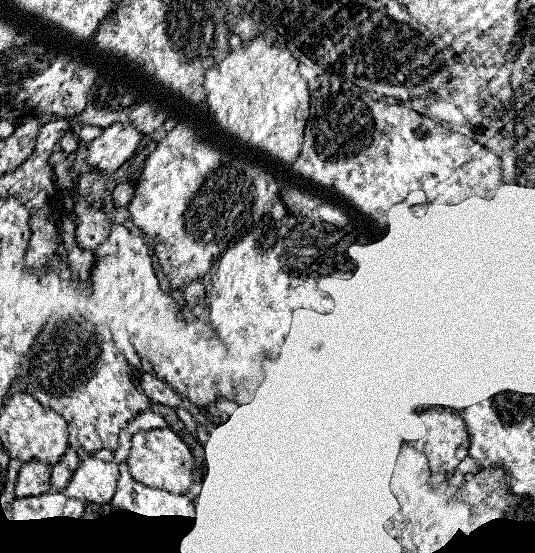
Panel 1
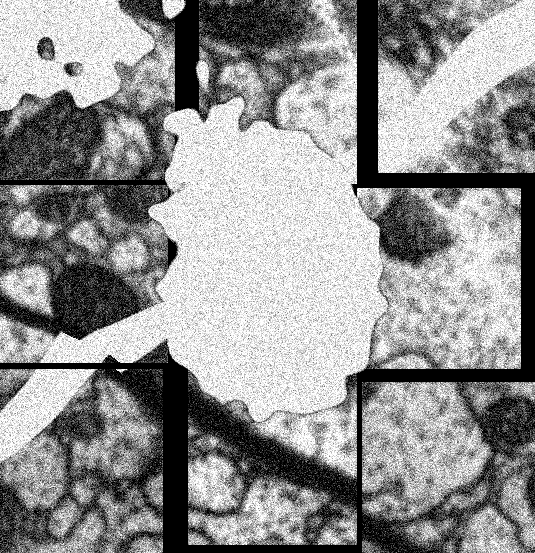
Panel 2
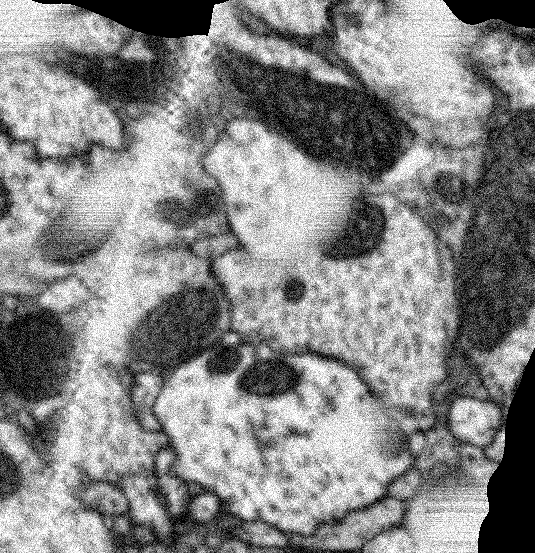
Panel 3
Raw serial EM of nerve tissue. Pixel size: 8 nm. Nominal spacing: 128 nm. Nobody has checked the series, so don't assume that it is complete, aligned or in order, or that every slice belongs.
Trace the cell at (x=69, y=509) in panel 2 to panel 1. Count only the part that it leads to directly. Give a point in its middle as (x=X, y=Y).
(x=35, y=477)

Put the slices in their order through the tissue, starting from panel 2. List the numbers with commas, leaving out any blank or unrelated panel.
2, 3, 1

